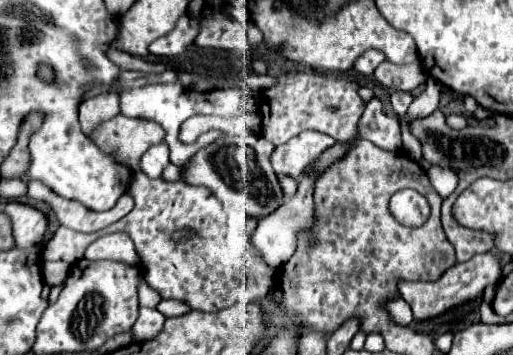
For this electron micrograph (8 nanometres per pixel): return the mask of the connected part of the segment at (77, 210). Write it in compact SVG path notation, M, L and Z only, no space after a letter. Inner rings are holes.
M39 181L29 183L27 197L31 201L43 201L43 203L47 203L51 207L51 211L55 213L55 217L59 219L61 225L71 227L71 229L81 231L81 233L93 233L93 231L99 231L99 229L103 229L103 227L119 221L135 205L131 196L125 192L113 209L103 211L103 213L97 213L97 211L91 211L91 209L87 211L81 203L67 201L63 197L59 199L59 195L55 195L53 191L47 191Z

